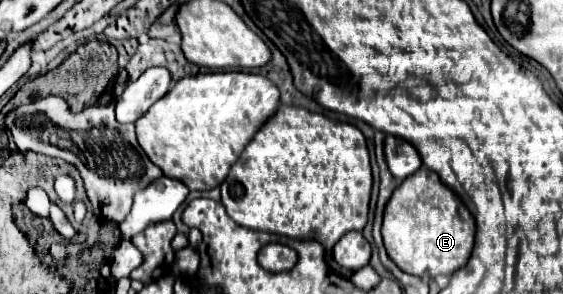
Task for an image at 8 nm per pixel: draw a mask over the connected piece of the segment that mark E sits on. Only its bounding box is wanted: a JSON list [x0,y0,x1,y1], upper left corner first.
[383,167,475,277]

